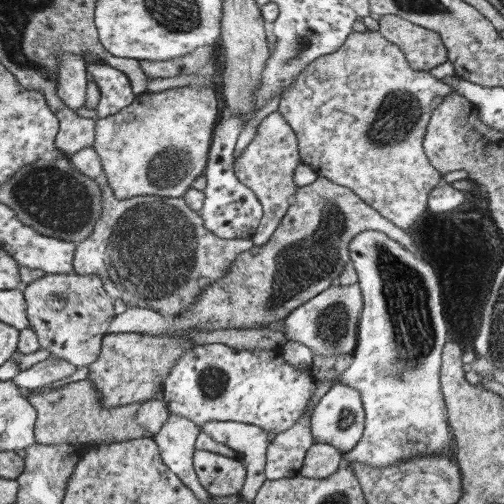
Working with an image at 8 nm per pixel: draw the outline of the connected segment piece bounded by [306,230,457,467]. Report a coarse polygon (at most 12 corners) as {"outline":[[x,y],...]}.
{"outline":[[376,230],[348,242],[362,294],[333,381],[358,390],[341,461],[454,456],[440,391],[447,328],[421,257]]}

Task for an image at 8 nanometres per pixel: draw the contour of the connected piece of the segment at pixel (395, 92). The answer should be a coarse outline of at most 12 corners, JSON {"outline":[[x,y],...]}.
{"outline":[[379,31],[305,66],[278,109],[300,162],[409,233],[453,91]]}

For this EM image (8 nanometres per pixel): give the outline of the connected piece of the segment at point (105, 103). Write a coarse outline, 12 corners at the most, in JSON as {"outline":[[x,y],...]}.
{"outline":[[87,64],[100,90],[97,119],[114,115],[135,98],[125,74]]}

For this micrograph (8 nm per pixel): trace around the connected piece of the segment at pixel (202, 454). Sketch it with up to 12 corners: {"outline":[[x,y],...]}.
{"outline":[[194,450],[207,495],[235,496],[246,470],[236,458]]}

